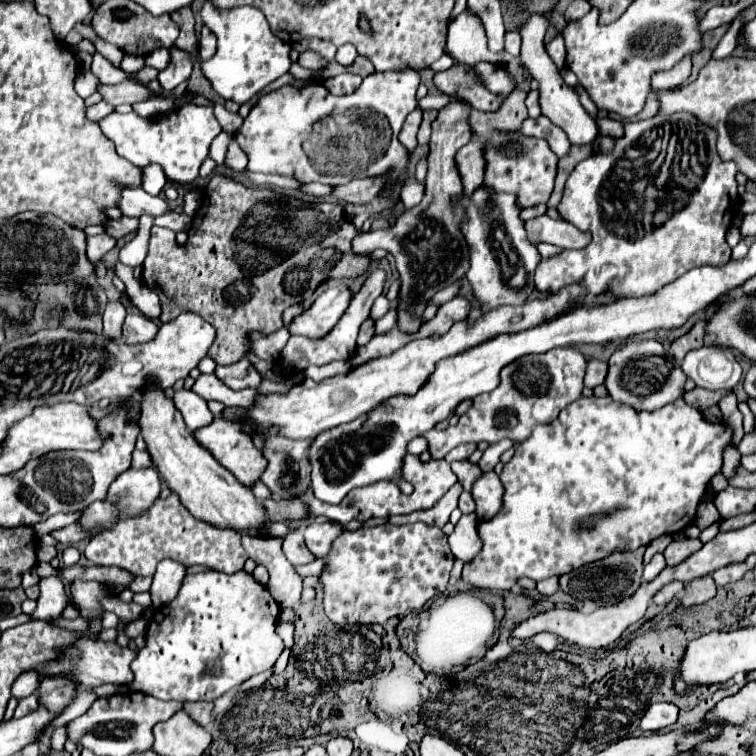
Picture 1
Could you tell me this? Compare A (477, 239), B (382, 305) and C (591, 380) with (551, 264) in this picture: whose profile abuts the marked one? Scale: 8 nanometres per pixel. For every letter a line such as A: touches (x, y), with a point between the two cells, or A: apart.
A: touches (534, 274)
B: apart
C: apart

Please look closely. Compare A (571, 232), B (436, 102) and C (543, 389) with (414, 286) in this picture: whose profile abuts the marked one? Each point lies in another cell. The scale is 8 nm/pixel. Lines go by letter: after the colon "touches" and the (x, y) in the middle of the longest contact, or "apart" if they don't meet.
A: apart
B: touches (445, 105)
C: apart

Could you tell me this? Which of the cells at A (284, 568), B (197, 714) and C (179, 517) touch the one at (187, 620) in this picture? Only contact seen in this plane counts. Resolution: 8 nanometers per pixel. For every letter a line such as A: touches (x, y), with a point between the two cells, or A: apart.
A: touches (273, 597)
B: touches (197, 700)
C: touches (225, 571)

